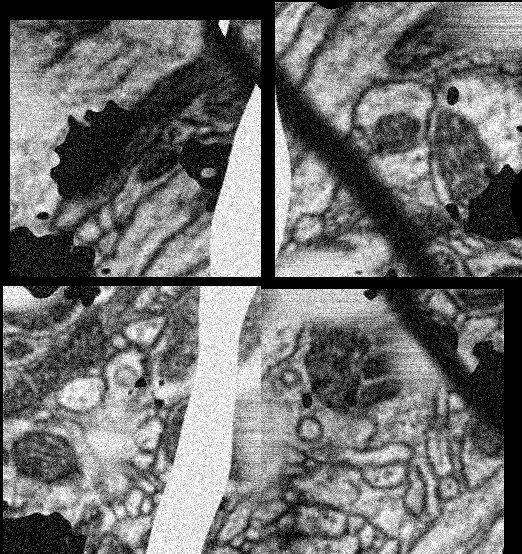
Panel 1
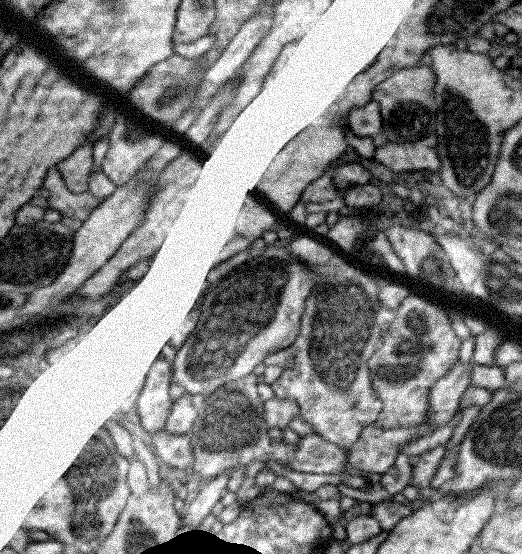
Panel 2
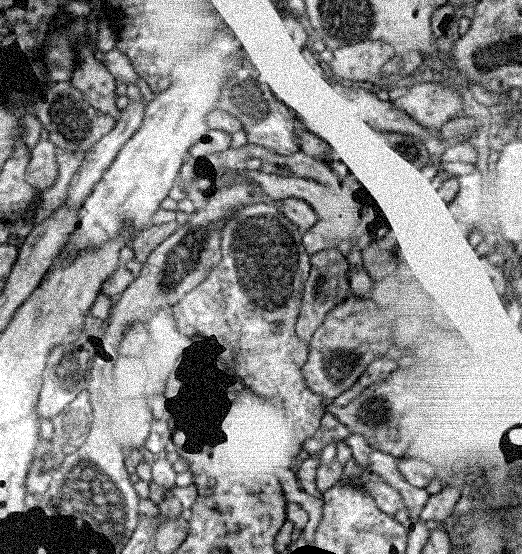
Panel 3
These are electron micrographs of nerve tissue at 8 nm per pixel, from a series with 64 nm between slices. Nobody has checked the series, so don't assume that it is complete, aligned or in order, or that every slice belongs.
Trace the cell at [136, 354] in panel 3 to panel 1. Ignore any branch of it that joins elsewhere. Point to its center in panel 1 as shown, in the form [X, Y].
[143, 333]

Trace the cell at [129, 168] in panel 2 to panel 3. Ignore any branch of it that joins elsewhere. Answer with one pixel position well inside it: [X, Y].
[72, 123]

